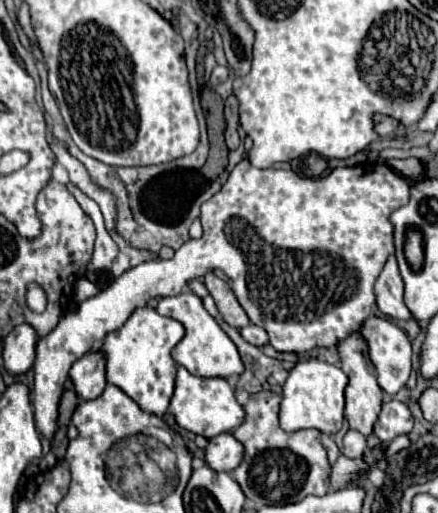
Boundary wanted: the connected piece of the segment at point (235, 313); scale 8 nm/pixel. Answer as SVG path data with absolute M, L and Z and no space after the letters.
M208 273L204 283L206 283L206 289L210 291L210 295L212 295L214 301L216 301L216 307L218 307L222 319L224 319L228 325L232 325L232 327L236 327L236 329L242 329L242 327L250 325L248 315L246 315L244 309L240 307L238 299L234 297L234 293L232 293L232 289L228 287L226 281L222 281L220 277L216 277L214 273Z

